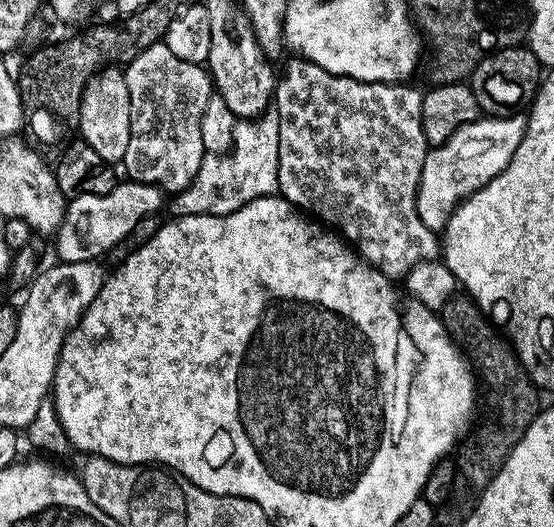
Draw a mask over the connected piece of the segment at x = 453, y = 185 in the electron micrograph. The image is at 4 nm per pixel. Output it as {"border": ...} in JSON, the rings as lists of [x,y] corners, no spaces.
{"border":[[[520,111],[507,117],[484,115],[479,121],[472,121],[454,131],[448,141],[429,152],[424,160],[424,174],[417,197],[419,215],[428,229],[443,230],[458,205],[495,182],[501,171],[507,168],[514,151],[518,151],[518,143],[522,143],[527,126],[527,116]]]}

